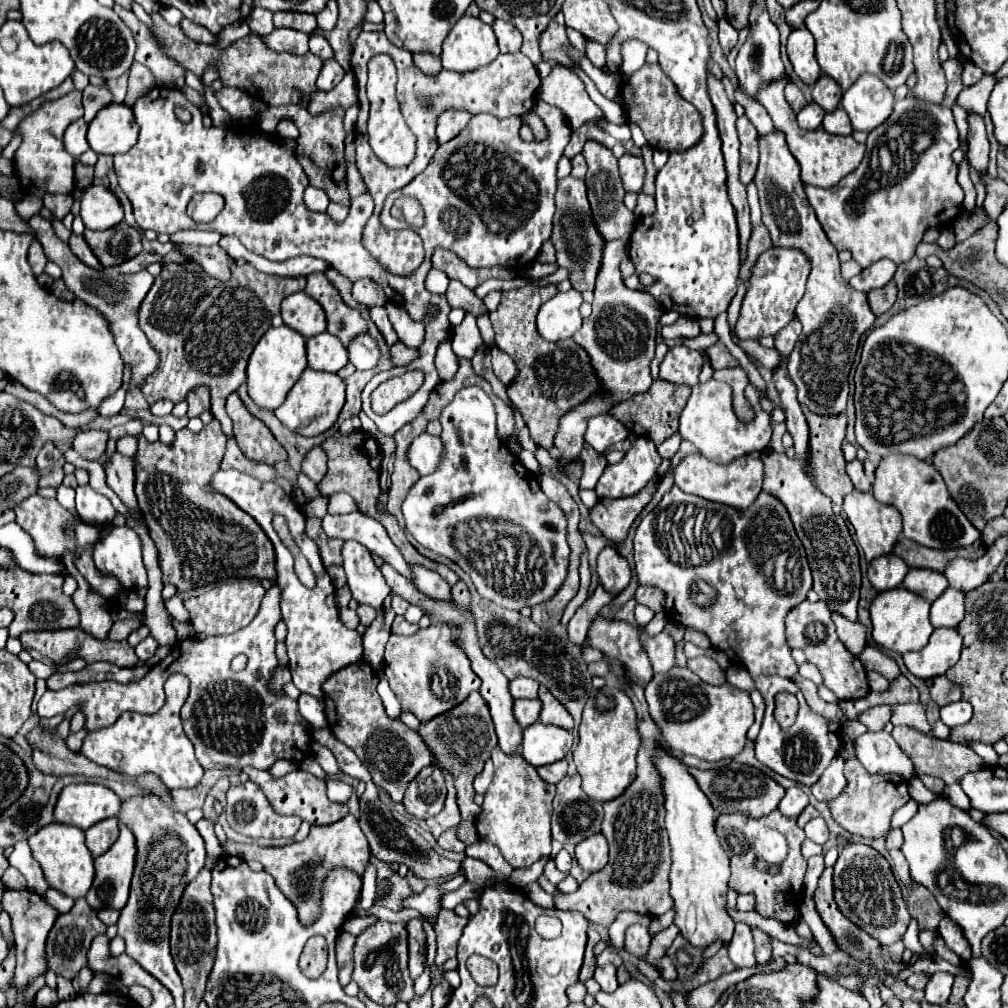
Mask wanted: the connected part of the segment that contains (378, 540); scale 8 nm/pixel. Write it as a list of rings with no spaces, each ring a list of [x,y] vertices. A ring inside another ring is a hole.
[[[363,512],[351,514],[327,514],[323,518],[323,530],[327,536],[343,538],[343,540],[357,540],[359,544],[367,546],[371,552],[381,556],[387,564],[391,564],[401,576],[405,576],[413,584],[413,572],[409,564],[403,560],[399,548],[391,542],[383,524]]]

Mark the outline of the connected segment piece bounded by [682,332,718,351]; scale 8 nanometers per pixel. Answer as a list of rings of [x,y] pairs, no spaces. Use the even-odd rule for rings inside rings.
[[[712,332],[710,334],[700,334],[698,337],[692,339],[685,338],[683,339],[682,344],[693,350],[702,351],[709,348],[717,341],[717,335],[715,332]],[[710,338],[712,341],[709,341]]]

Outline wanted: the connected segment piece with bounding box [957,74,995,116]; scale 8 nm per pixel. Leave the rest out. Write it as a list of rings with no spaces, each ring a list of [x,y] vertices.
[[[983,76],[975,86],[969,86],[969,88],[963,88],[957,102],[969,112],[969,110],[975,110],[979,112],[981,116],[985,116],[985,110],[987,110],[987,98],[991,94],[995,86],[995,78],[993,76]]]

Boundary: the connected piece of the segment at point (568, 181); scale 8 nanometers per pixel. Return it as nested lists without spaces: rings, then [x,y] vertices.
[[[573,176],[559,180],[555,204],[557,204],[557,210],[555,210],[555,218],[553,218],[551,242],[555,244],[555,250],[557,250],[557,264],[573,270],[571,282],[577,292],[593,290],[601,252],[603,252],[605,244],[603,244],[603,240],[599,240],[599,234],[595,232],[595,224],[591,224],[591,208],[589,208],[589,200],[587,200],[585,182],[577,180]]]

